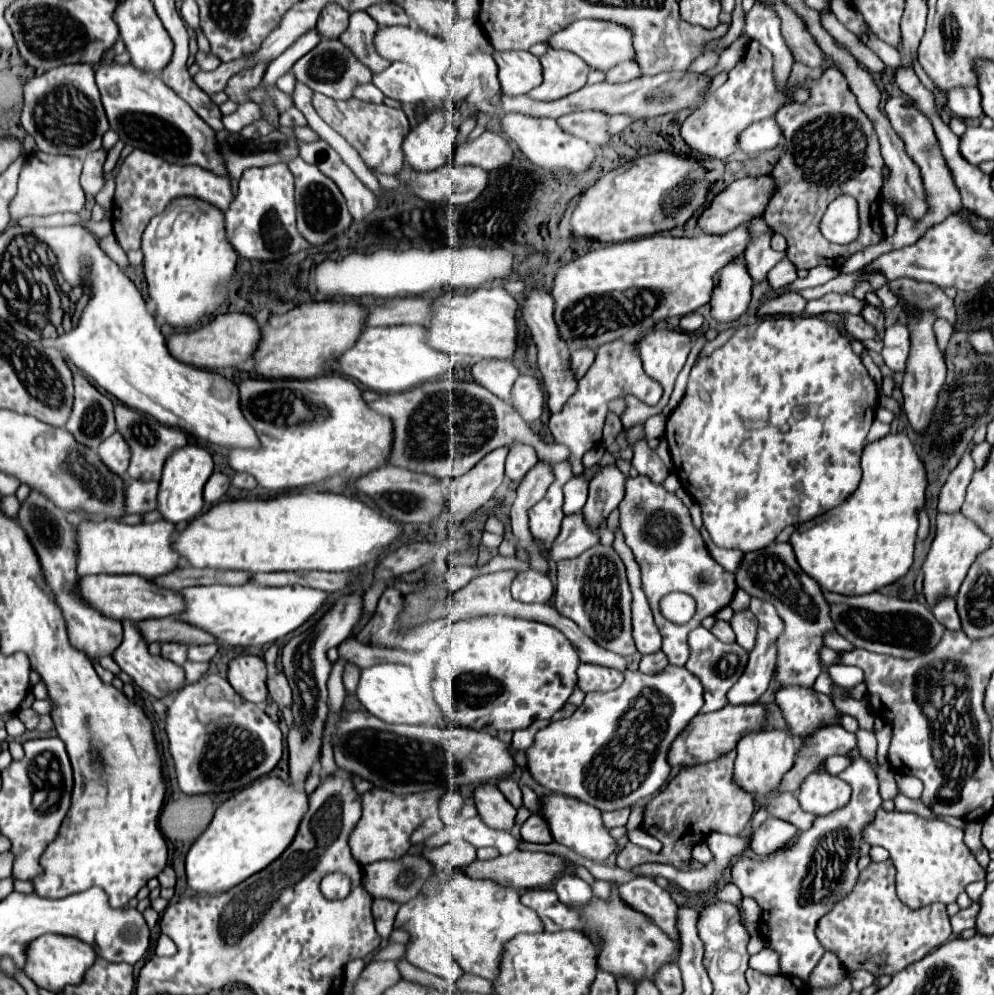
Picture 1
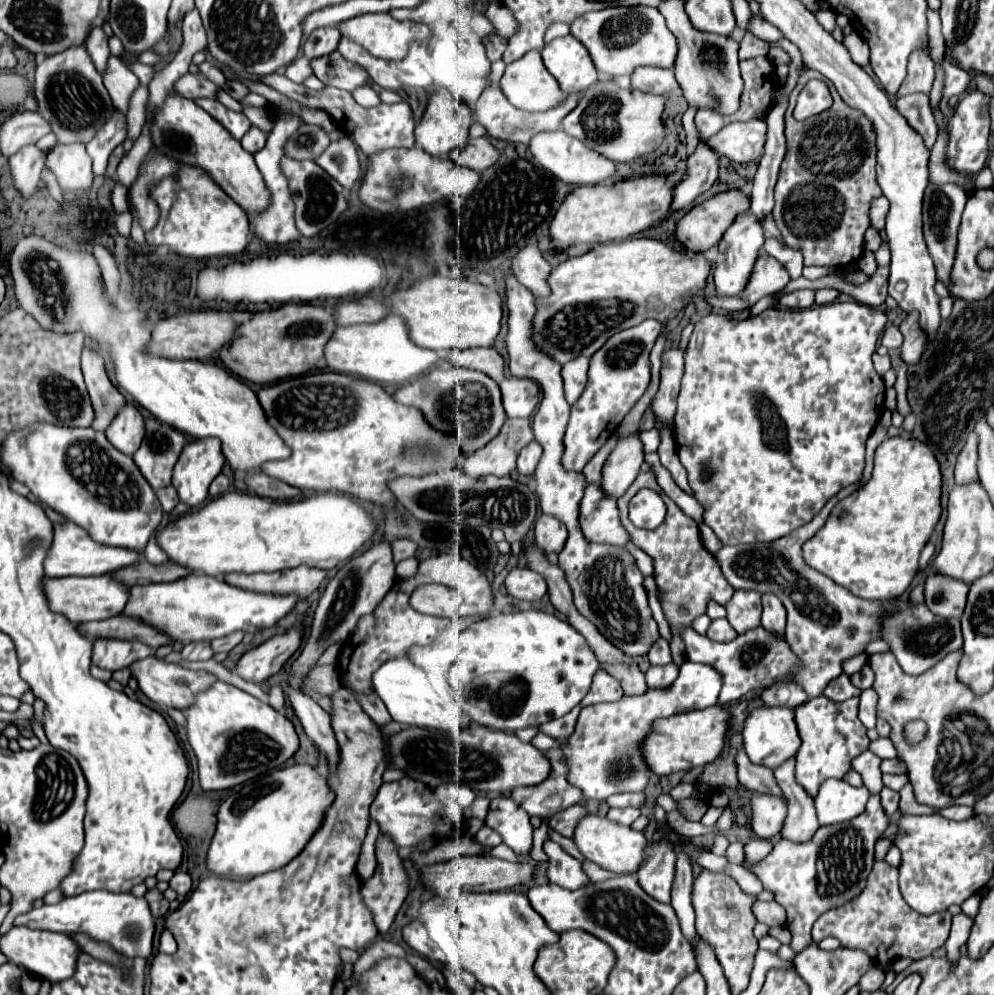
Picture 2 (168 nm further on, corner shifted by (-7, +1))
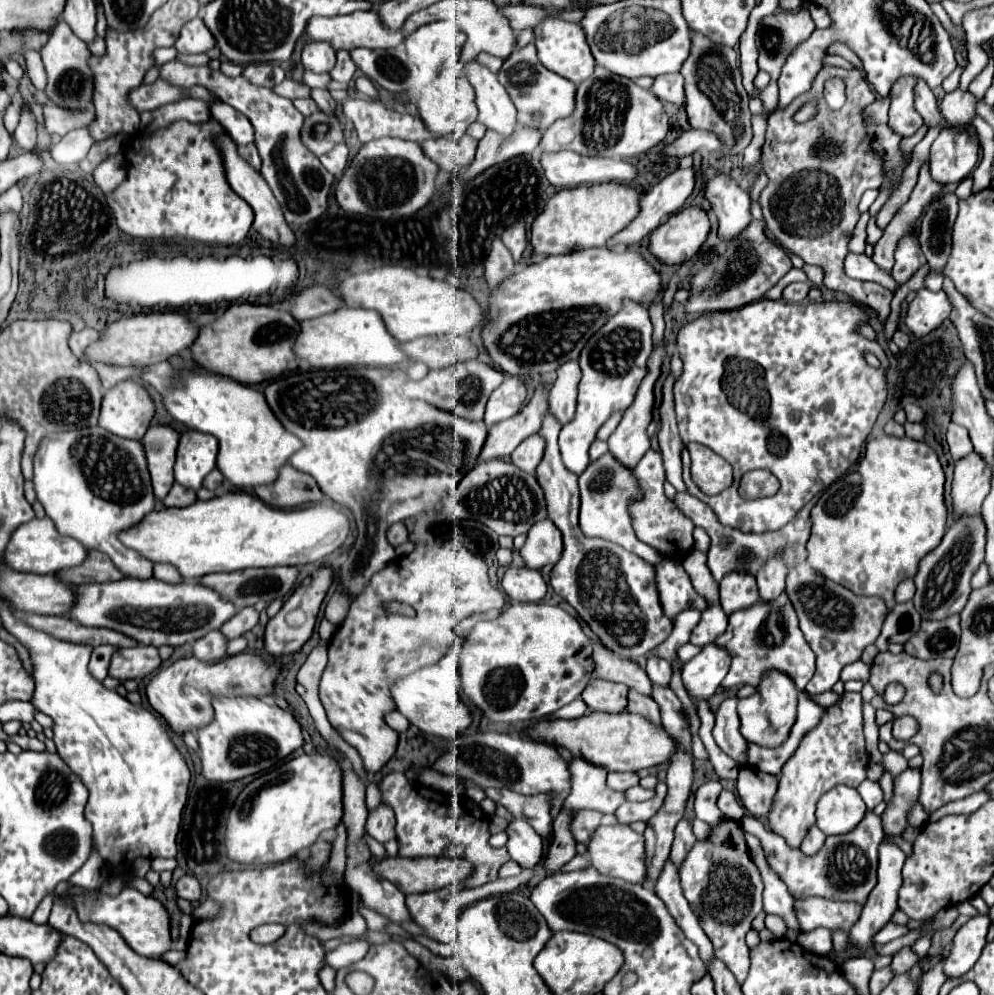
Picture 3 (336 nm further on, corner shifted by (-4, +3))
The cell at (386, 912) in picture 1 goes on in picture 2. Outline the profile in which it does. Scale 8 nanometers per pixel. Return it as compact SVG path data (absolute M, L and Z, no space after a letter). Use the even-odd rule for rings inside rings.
M380 837L376 843L376 857L378 857L378 867L376 873L372 875L372 879L368 879L362 885L362 897L366 899L372 915L374 915L374 923L378 927L378 931L382 935L388 933L398 909L402 907L406 895L408 895L408 873L402 865L402 859L398 857L398 851L394 851L394 845L390 843L390 839Z

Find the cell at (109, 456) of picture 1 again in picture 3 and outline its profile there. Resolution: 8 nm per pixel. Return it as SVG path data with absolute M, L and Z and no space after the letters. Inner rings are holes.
M119 381L105 391L99 427L125 439L141 439L155 415L153 397L135 381Z

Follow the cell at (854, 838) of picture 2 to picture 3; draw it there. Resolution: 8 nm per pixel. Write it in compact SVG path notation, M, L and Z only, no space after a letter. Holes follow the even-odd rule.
M869 811L863 819L863 825L859 825L855 833L847 833L847 837L827 837L823 849L815 857L807 857L799 849L791 849L781 837L771 833L759 819L751 817L749 813L743 815L743 829L763 843L769 865L779 873L795 897L797 889L801 889L803 895L817 893L825 899L865 905L871 889L877 883L877 847L883 839L883 825L881 819Z

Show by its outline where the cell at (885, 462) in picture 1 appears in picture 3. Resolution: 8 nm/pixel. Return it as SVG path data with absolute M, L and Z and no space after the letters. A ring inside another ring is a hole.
M889 435L871 439L865 447L865 455L857 463L857 471L853 475L847 473L829 485L811 509L811 537L807 541L811 567L857 595L879 595L885 601L891 601L895 587L903 579L915 577L919 561L933 551L945 535L947 505L943 493L943 467L925 441Z

